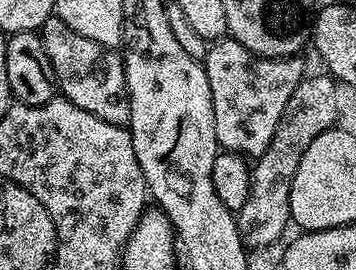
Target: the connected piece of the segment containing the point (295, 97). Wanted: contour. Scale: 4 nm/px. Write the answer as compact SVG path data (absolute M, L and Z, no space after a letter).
M305 75L294 94L290 94L286 110L282 110L282 118L278 118L274 138L270 138L270 146L266 146L263 154L255 157L251 165L250 194L239 212L235 213L240 236L249 249L270 247L287 228L290 228L290 186L294 182L294 174L298 174L298 162L302 162L302 154L306 154L310 142L314 142L318 134L322 134L336 123L337 81L331 75L323 75Z

